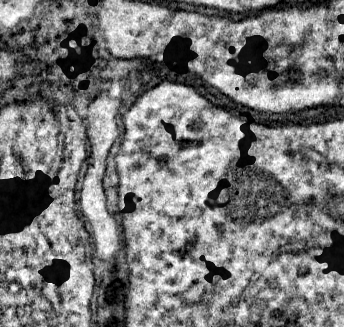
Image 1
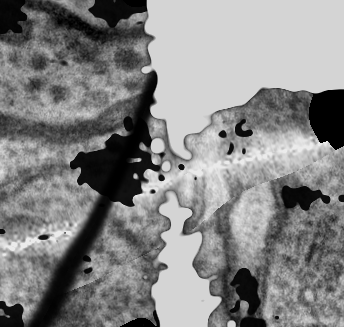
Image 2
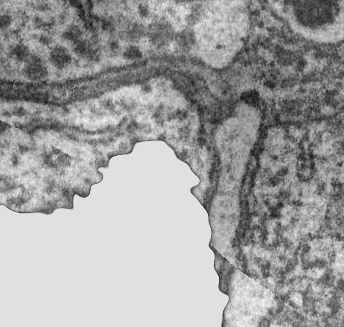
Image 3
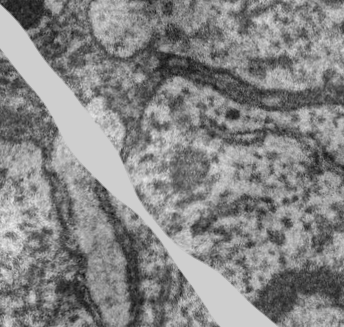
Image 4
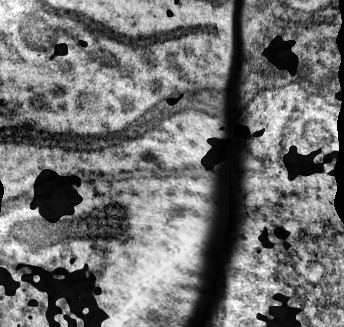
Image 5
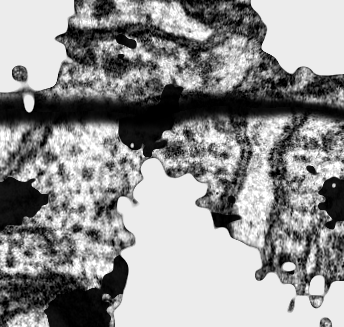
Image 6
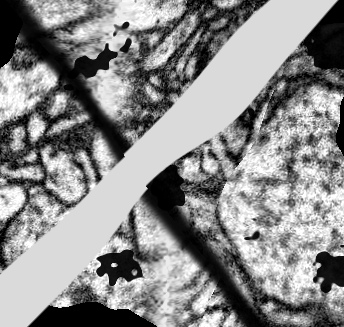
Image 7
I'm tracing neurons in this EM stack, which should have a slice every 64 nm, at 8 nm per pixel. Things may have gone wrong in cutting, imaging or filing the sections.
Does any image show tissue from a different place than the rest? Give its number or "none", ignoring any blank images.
7

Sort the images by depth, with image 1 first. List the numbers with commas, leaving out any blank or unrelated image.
1, 5, 2, 6, 4, 3

